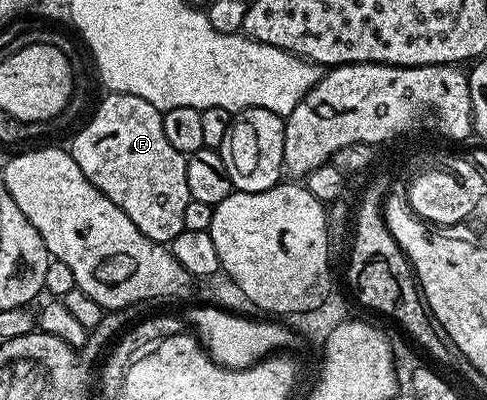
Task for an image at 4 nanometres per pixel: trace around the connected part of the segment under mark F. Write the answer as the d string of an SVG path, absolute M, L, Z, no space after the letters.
M108 92L107 98L100 103L95 109L95 114L91 117L91 122L72 139L69 144L69 152L71 158L77 163L77 167L81 167L81 171L102 191L109 199L113 199L113 203L117 203L117 207L121 207L121 211L125 211L125 215L129 215L129 219L133 219L133 223L137 227L137 231L141 231L149 239L160 243L170 243L177 235L181 235L183 224L185 223L185 207L192 201L189 195L189 183L185 180L185 167L187 166L187 157L181 151L177 151L177 147L172 147L169 138L165 135L165 127L163 126L163 113L157 107L153 107L153 103L145 103L145 99L141 99L137 95L129 95L128 93Z

